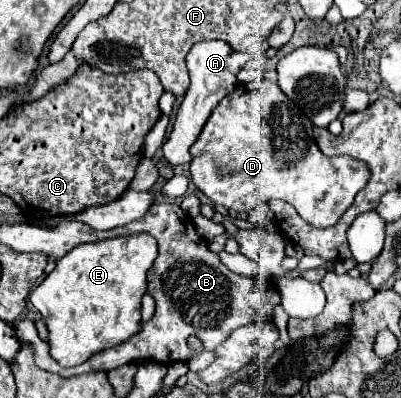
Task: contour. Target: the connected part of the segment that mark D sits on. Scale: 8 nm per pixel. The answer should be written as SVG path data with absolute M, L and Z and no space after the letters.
M270 80L254 84L254 88L238 84L234 92L224 96L190 154L190 178L214 204L246 212L248 217L254 206L278 198L292 204L306 222L318 228L334 226L370 178L360 160L324 156L312 136L310 118Z

